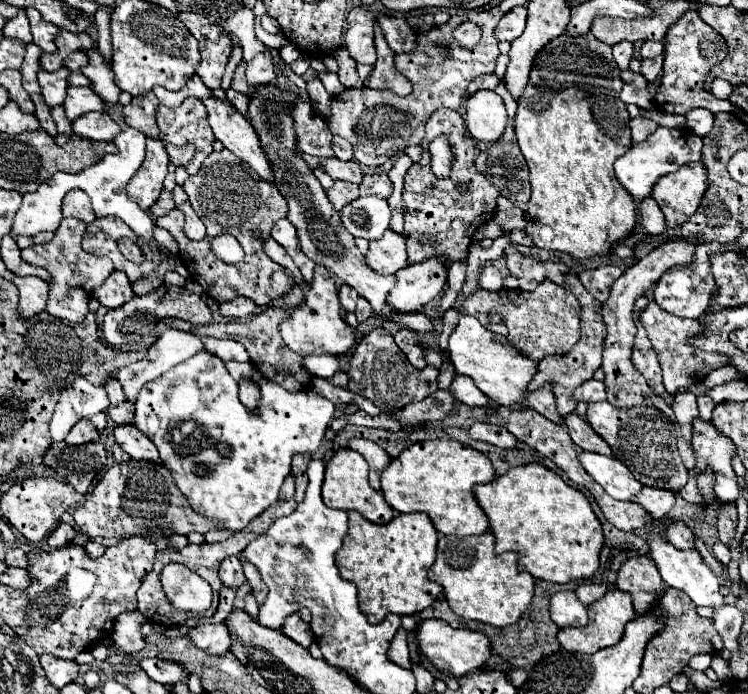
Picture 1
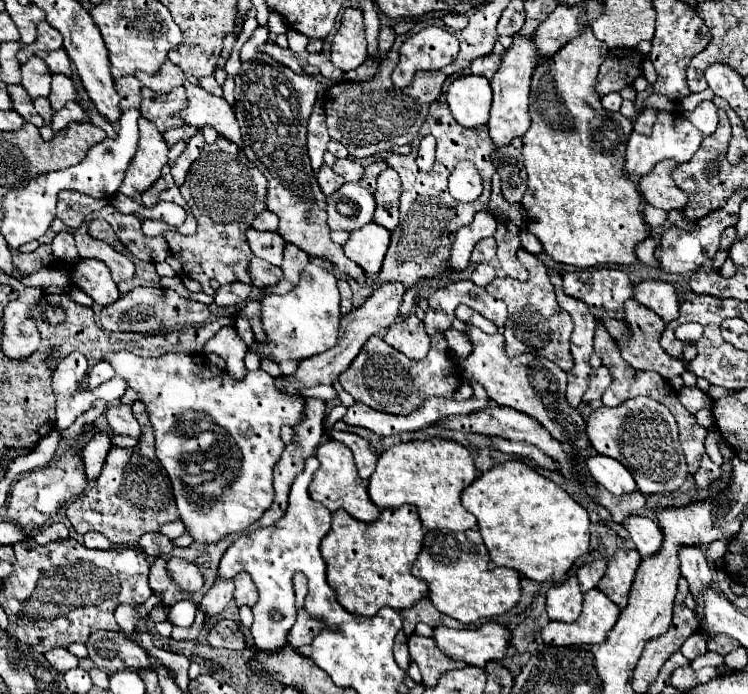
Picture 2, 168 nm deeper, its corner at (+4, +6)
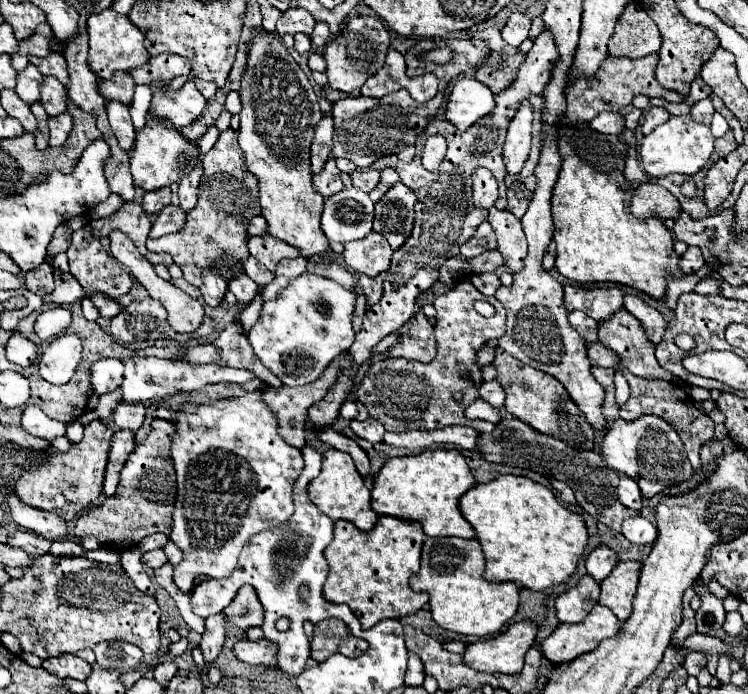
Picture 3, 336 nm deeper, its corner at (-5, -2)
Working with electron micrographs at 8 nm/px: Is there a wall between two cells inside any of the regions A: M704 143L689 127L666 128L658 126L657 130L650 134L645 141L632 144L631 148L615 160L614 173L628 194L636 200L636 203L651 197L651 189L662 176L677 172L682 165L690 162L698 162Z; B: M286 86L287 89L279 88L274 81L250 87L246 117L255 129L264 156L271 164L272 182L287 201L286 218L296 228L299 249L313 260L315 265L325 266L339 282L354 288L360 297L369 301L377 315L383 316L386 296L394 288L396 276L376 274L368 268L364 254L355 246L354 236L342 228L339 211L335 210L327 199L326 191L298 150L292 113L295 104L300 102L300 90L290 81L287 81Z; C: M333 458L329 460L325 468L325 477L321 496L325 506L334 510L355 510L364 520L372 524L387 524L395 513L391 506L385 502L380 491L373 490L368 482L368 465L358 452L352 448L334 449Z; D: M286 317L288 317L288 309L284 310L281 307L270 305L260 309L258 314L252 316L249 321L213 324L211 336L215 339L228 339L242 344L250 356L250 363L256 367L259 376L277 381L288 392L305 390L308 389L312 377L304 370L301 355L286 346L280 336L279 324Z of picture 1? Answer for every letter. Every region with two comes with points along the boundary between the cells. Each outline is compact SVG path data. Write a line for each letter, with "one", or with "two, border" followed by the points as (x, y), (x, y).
A: one
B: one
C: one
D: one

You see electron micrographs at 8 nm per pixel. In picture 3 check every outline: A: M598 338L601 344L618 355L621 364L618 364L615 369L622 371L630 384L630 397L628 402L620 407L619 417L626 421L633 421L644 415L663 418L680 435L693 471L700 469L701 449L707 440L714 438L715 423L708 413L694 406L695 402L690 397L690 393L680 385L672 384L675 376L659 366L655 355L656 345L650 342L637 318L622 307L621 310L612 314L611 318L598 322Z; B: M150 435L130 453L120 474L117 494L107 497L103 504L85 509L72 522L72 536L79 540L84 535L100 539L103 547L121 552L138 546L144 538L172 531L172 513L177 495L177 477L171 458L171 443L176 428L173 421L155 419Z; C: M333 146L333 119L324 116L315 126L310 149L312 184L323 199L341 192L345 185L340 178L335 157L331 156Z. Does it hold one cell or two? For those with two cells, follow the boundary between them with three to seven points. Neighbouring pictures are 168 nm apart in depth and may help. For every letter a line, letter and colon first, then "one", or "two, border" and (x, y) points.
A: two, border (621, 364), (640, 377), (660, 378), (671, 381)
B: one
C: two, border (330, 154), (321, 170), (313, 175)

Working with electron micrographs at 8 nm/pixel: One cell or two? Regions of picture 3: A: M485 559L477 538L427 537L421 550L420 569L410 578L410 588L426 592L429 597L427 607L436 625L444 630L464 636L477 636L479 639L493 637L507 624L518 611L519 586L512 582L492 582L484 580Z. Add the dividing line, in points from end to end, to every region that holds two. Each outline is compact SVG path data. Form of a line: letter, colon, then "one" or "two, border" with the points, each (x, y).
A: one

